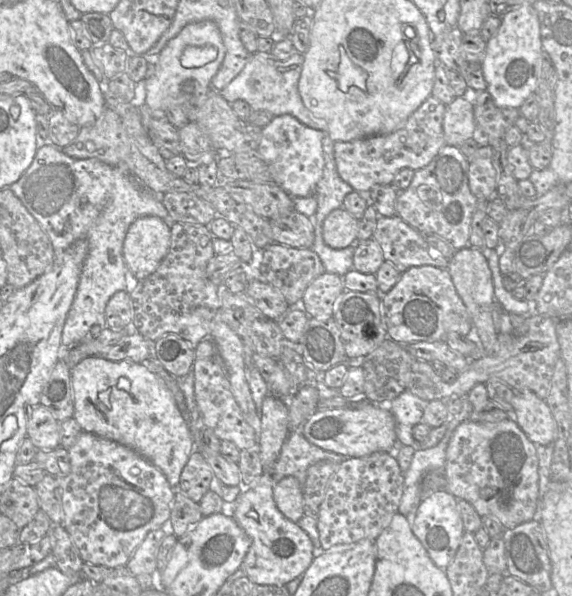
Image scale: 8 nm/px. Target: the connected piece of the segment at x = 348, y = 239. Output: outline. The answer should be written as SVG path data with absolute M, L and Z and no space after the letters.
M343 207L333 210L322 225L323 240L333 249L344 249L357 241L358 223Z

